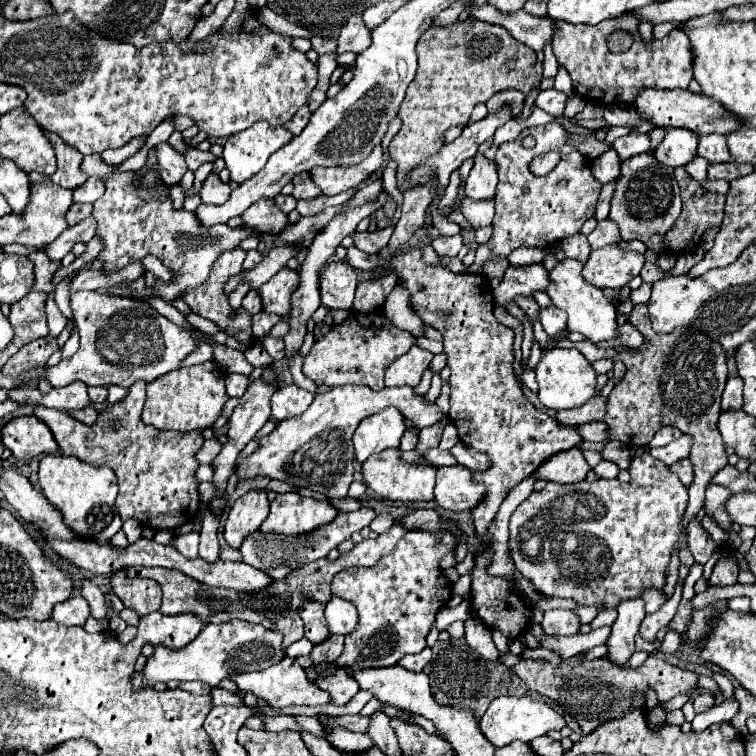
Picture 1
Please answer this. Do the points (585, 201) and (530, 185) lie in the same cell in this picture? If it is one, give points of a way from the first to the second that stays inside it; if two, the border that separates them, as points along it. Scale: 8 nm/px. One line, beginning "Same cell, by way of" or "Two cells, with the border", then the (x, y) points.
Same cell, by way of (540, 199)

